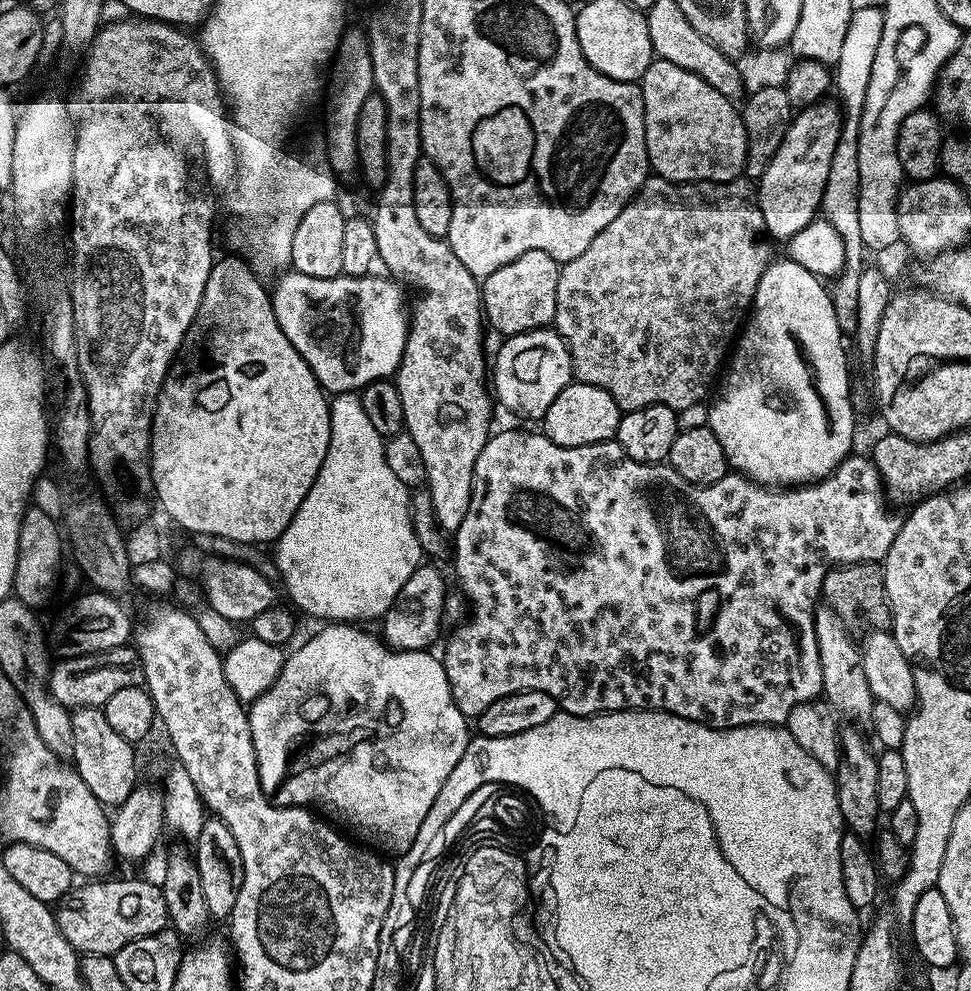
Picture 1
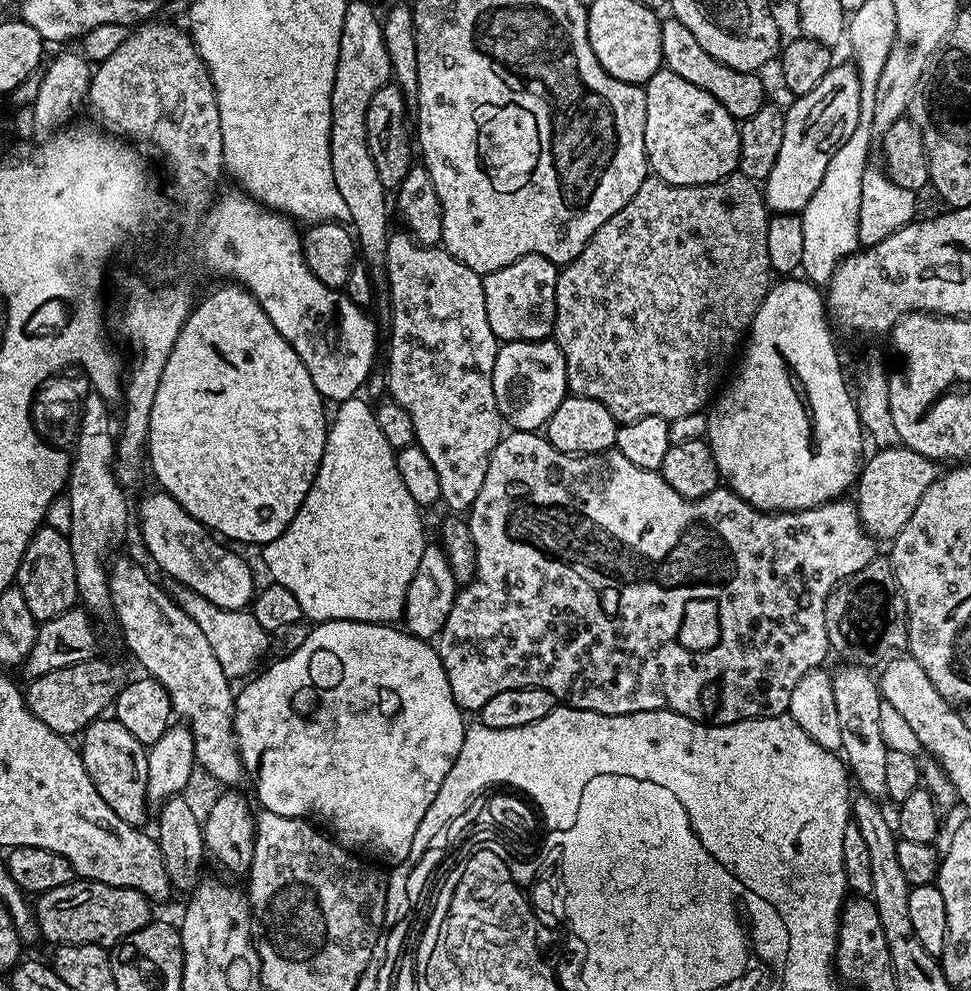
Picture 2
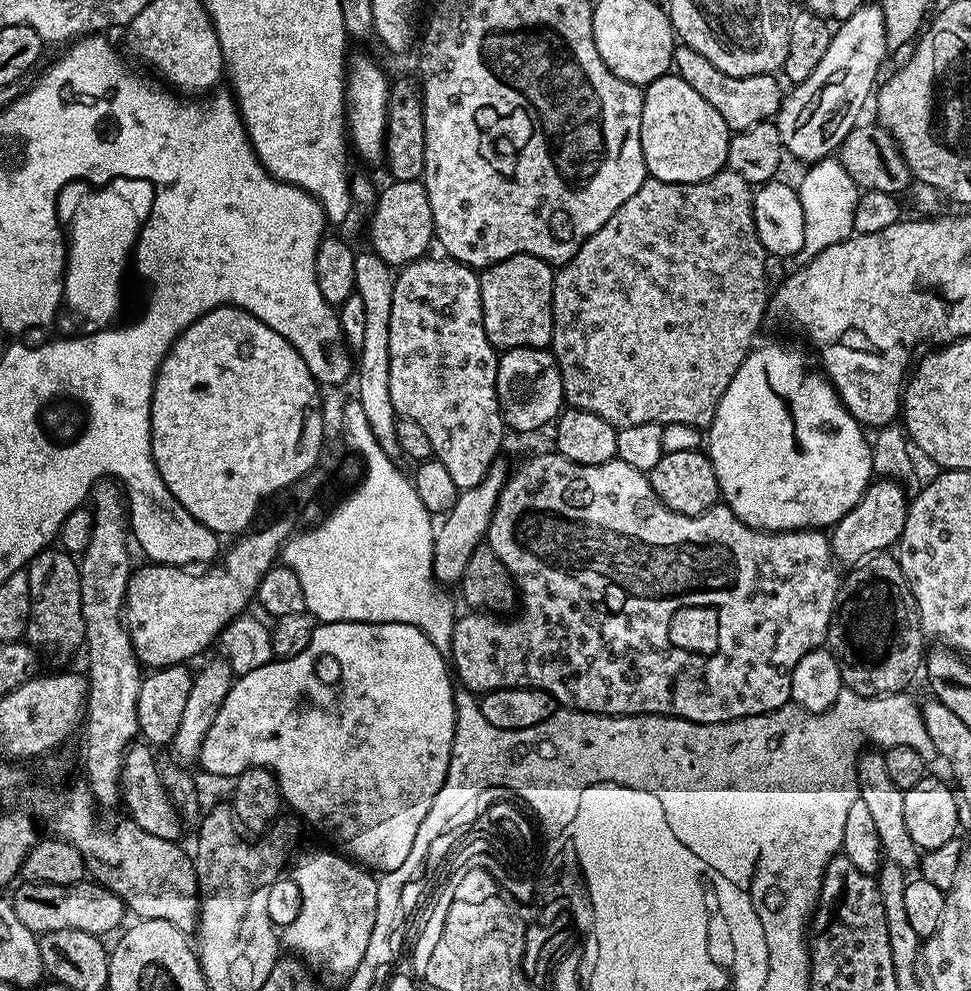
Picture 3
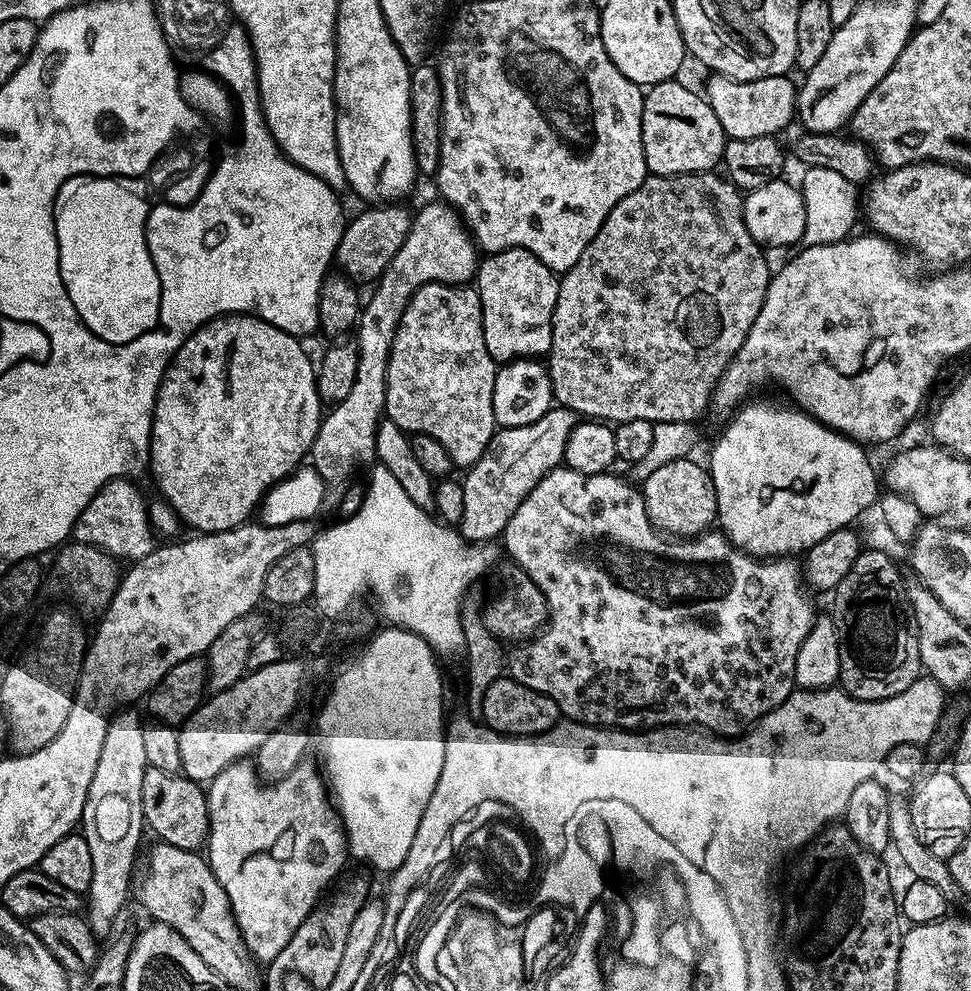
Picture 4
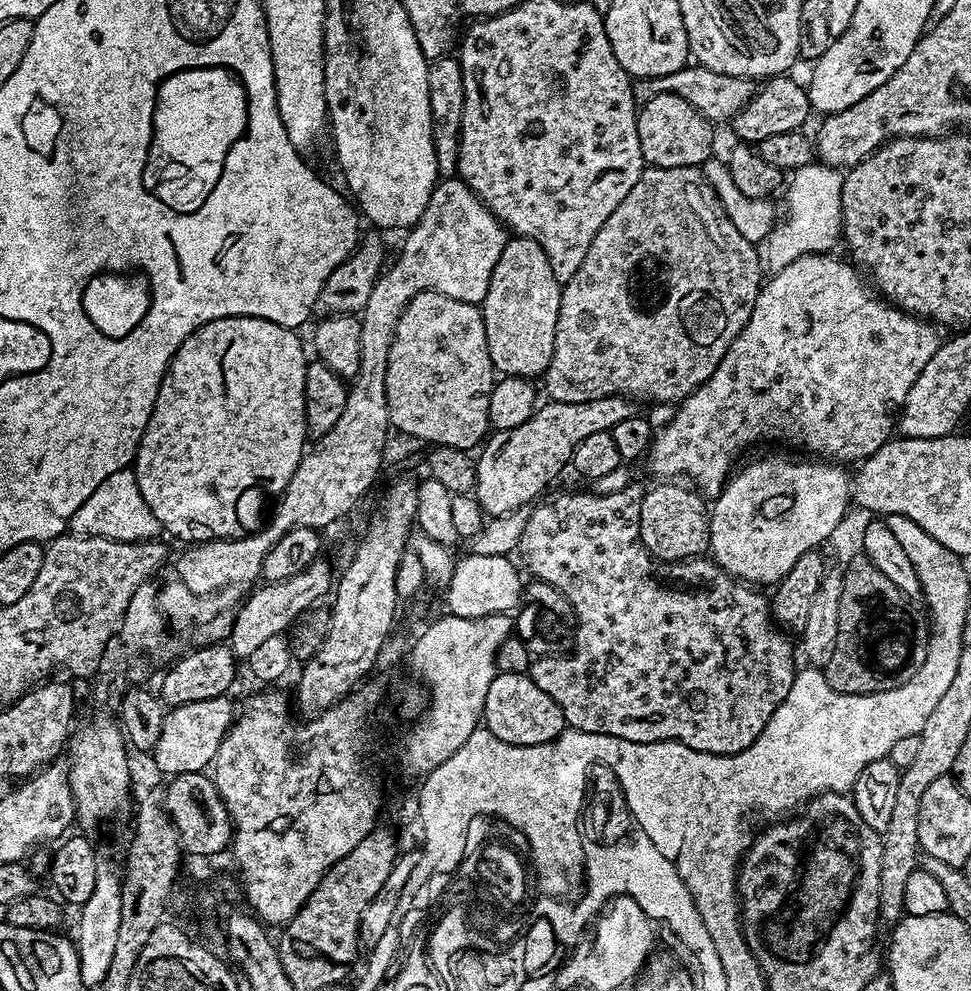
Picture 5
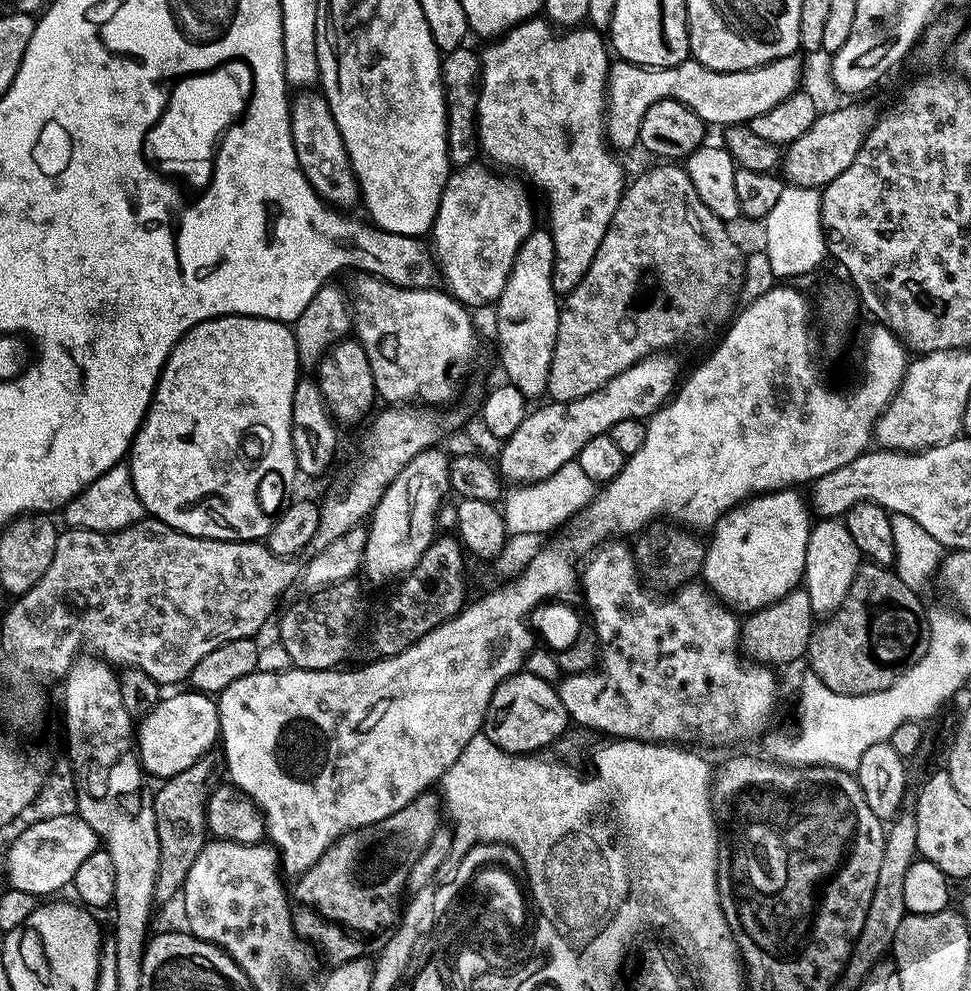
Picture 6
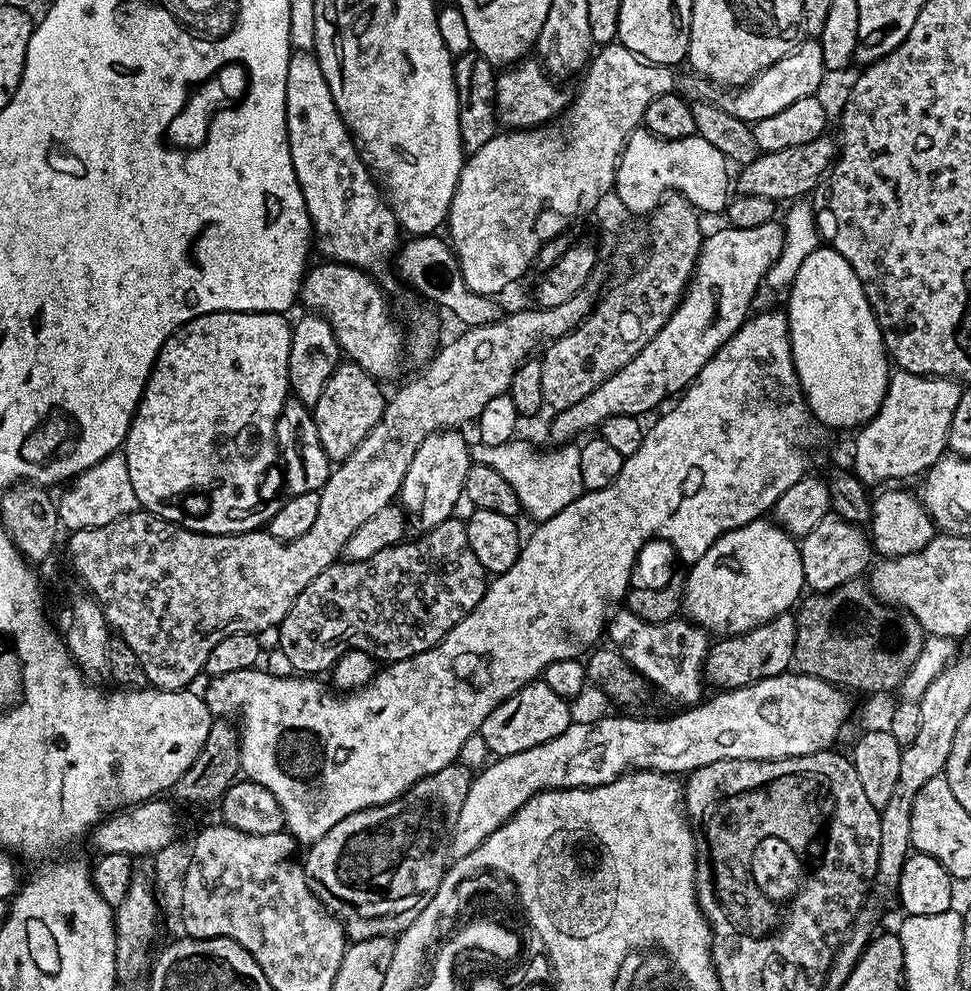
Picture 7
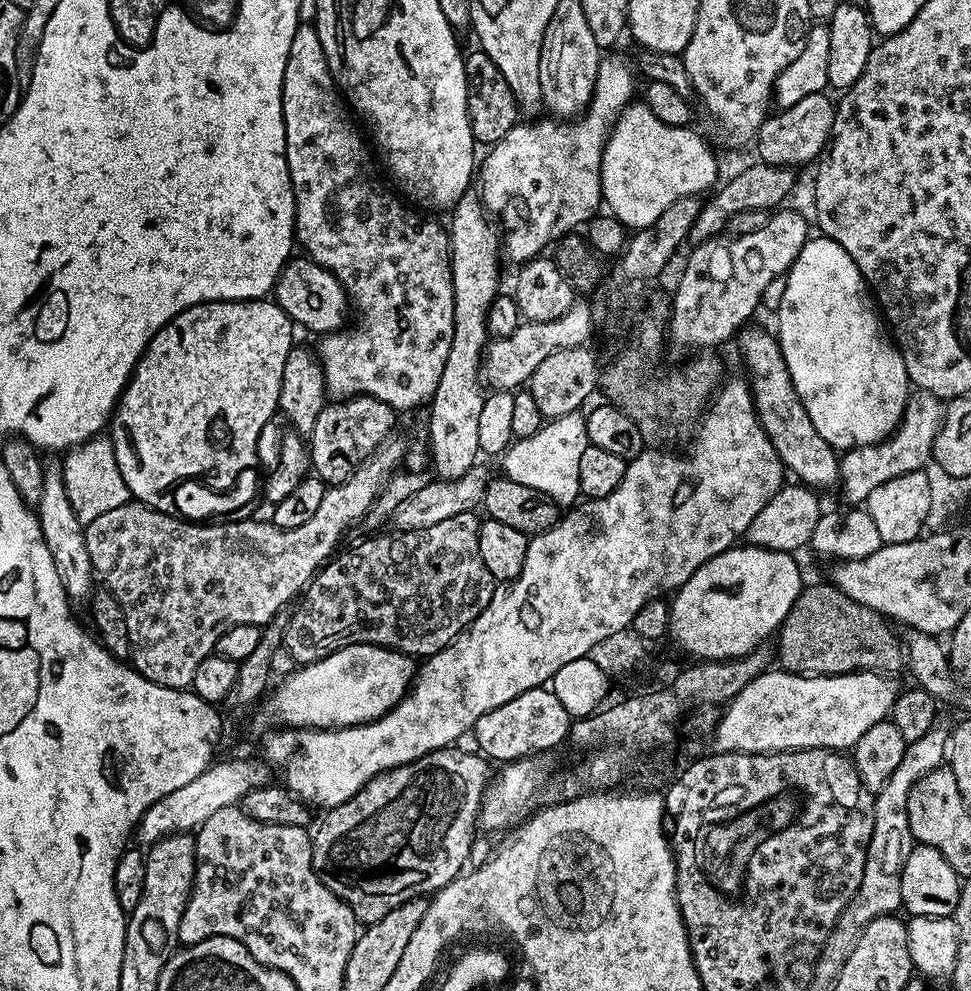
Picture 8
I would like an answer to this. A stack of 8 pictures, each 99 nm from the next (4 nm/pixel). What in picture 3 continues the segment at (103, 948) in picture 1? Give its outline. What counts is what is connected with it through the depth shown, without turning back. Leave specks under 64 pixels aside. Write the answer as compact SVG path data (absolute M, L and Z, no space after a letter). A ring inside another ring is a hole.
M88 878L79 880L76 884L47 884L24 880L12 890L10 899L14 914L18 914L18 922L22 922L26 930L37 934L50 930L86 930L86 934L103 937L104 932L115 933L125 923L126 909L118 894Z

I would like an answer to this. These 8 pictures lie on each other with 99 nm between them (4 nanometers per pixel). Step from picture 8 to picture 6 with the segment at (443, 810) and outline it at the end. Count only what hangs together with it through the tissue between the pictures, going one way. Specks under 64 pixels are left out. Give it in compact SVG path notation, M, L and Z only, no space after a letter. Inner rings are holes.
M432 795L420 796L402 806L398 814L382 818L382 822L340 836L326 854L295 881L295 903L308 908L308 912L293 911L292 926L297 936L321 953L324 951L333 965L379 953L392 936L398 908L396 910L391 900L403 890L404 879L409 879L416 859L429 848L430 838L442 828L442 800L439 795Z

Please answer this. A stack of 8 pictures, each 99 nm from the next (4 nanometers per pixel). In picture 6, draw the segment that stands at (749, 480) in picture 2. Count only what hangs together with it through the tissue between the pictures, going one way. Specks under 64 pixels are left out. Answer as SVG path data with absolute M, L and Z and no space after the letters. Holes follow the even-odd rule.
M799 491L765 492L752 497L742 504L737 504L724 515L711 529L712 541L707 541L708 553L704 559L702 580L712 589L723 604L740 614L751 614L778 602L786 594L790 594L803 581L804 563L806 562L806 542L812 533L813 513L807 499L799 496Z

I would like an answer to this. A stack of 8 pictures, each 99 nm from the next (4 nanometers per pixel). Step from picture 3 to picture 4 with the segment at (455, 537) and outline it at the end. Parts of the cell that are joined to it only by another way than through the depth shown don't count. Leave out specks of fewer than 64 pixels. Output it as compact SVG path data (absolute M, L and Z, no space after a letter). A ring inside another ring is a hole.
M554 406L542 414L538 422L530 422L530 426L497 427L482 458L478 458L478 462L463 473L462 518L458 525L460 535L473 544L495 541L526 494L530 494L530 490L534 490L546 474L564 464L566 438L570 438L577 423L576 413L569 408Z

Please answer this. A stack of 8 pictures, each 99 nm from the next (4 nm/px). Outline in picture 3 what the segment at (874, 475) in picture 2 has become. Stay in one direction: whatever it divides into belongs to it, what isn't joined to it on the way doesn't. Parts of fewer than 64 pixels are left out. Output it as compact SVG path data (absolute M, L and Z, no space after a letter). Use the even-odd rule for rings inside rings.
M883 478L873 479L868 485L864 496L838 523L830 529L832 541L832 557L841 569L851 570L857 564L863 564L872 556L878 556L889 551L888 548L897 543L906 526L906 514L910 503L909 497L904 497L904 492L895 480Z

